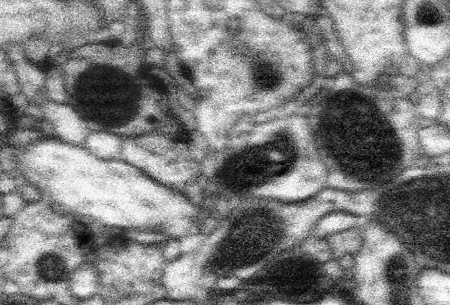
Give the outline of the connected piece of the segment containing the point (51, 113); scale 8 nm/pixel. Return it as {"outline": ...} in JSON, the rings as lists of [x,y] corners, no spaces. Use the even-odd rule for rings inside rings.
{"outline":[[[46,98],[41,106],[44,118],[54,124],[55,136],[77,146],[85,145],[91,129],[88,129],[88,122],[72,104],[59,104]]]}

